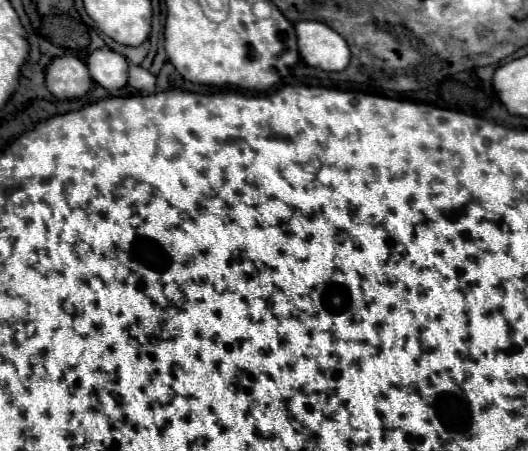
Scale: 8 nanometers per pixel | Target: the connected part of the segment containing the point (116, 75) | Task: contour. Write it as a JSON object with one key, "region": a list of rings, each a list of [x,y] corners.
{"region":[[[98,49],[90,53],[86,64],[93,81],[108,91],[122,89],[128,81],[128,61],[112,49]]]}

